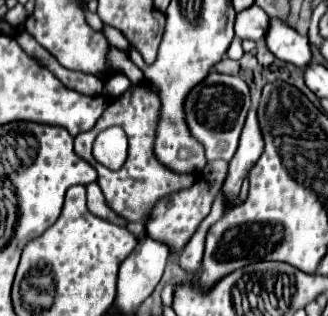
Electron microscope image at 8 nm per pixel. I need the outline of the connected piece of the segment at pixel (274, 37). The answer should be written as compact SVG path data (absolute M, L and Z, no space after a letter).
M270 19L270 27L266 33L268 49L282 61L290 61L292 65L306 67L312 61L312 51L308 45L308 37L294 31L280 19Z

